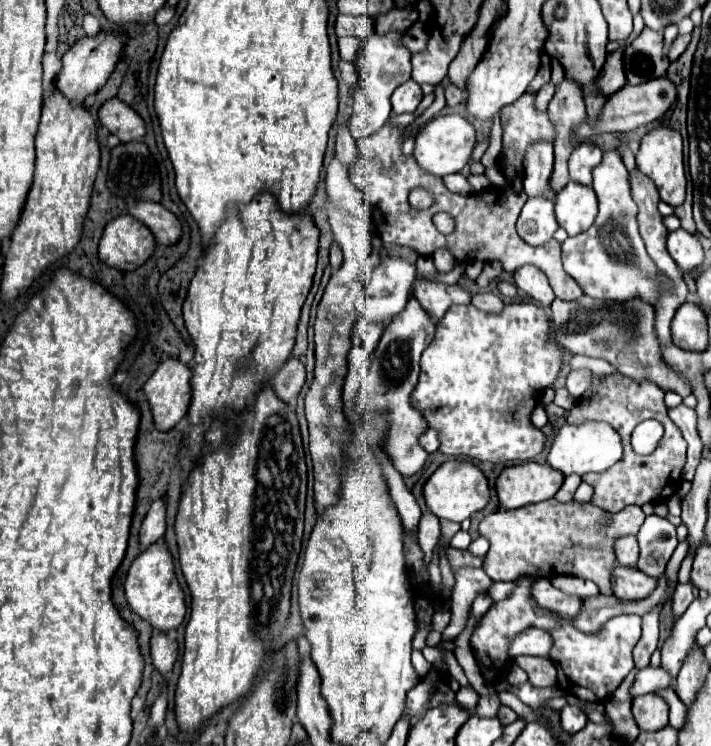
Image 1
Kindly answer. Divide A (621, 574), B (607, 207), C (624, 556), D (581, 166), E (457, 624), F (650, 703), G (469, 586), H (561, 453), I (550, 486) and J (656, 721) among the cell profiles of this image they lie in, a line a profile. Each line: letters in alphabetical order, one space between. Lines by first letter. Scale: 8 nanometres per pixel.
A
B
C
D
E G
F J
H
I

